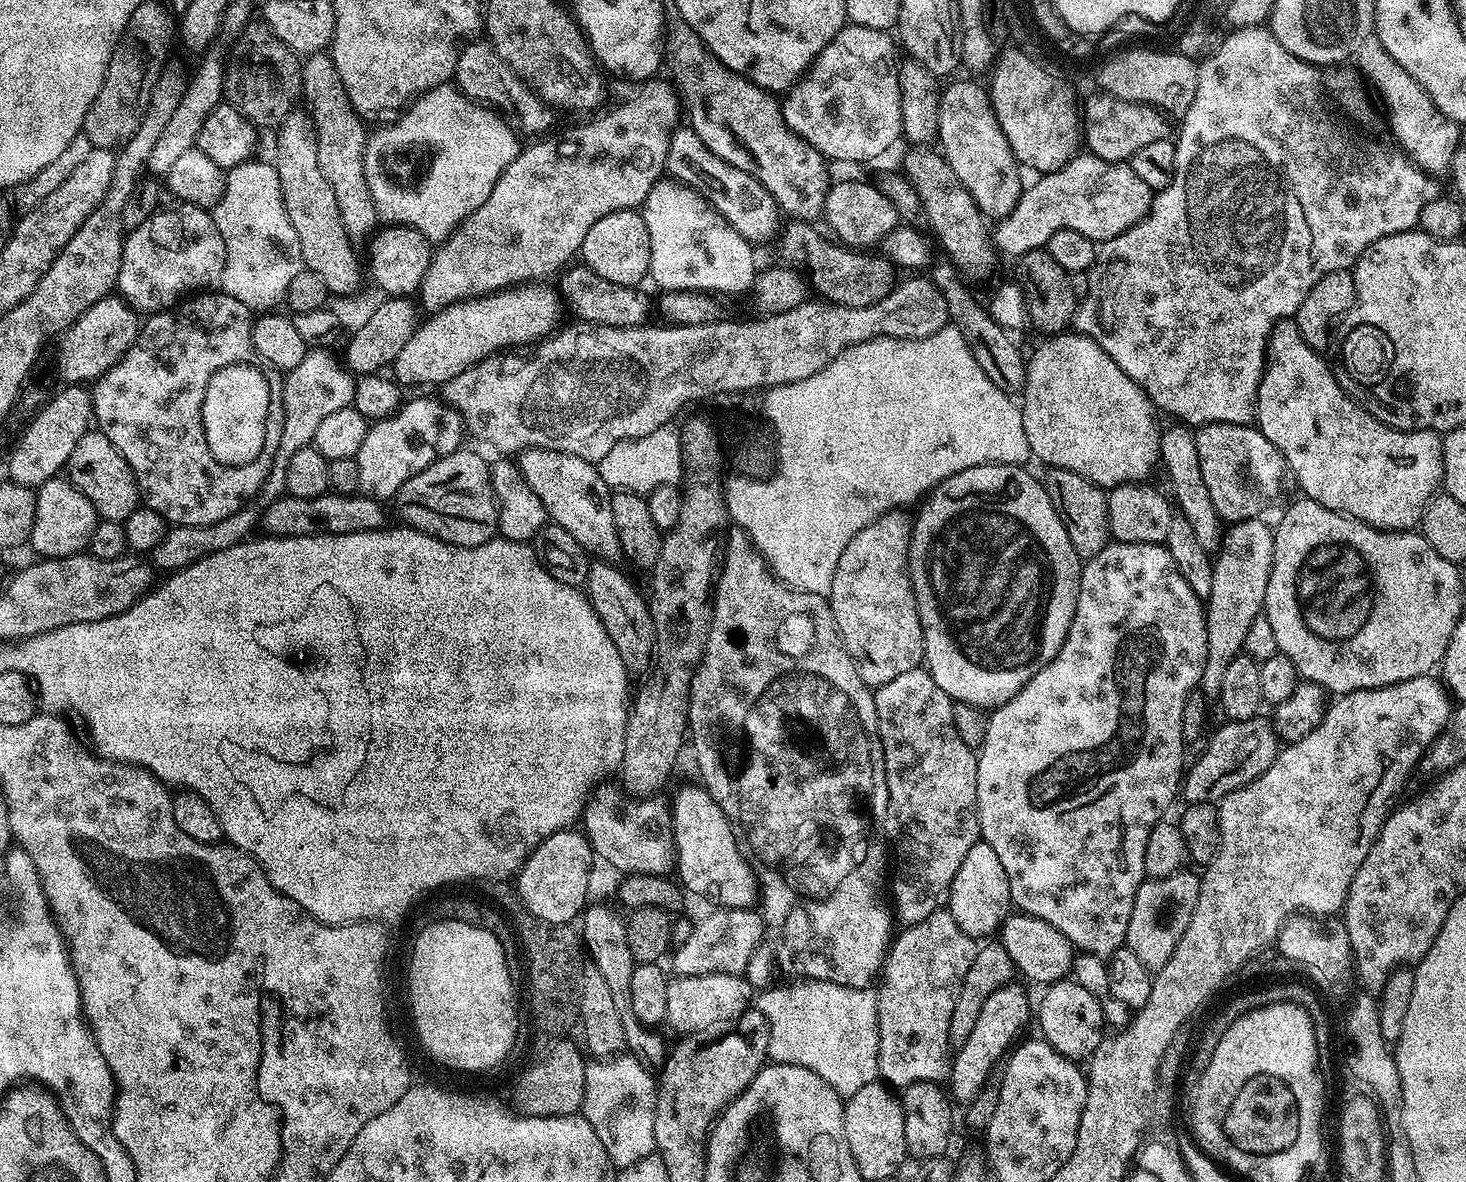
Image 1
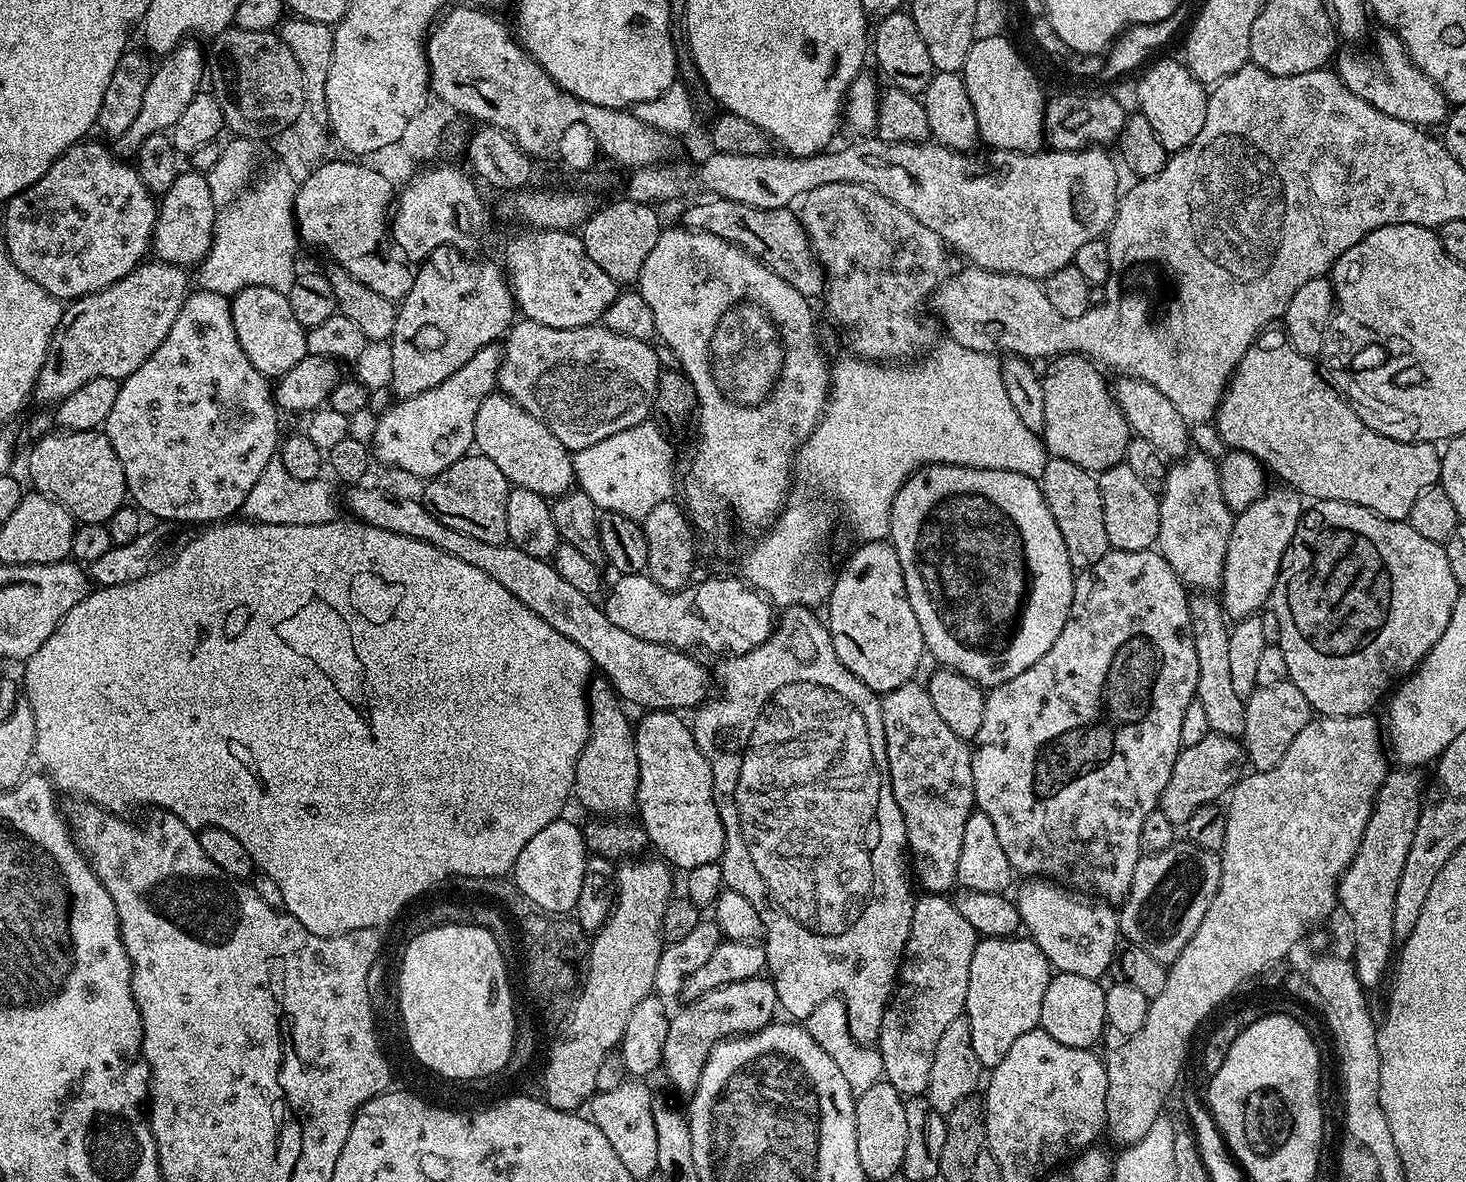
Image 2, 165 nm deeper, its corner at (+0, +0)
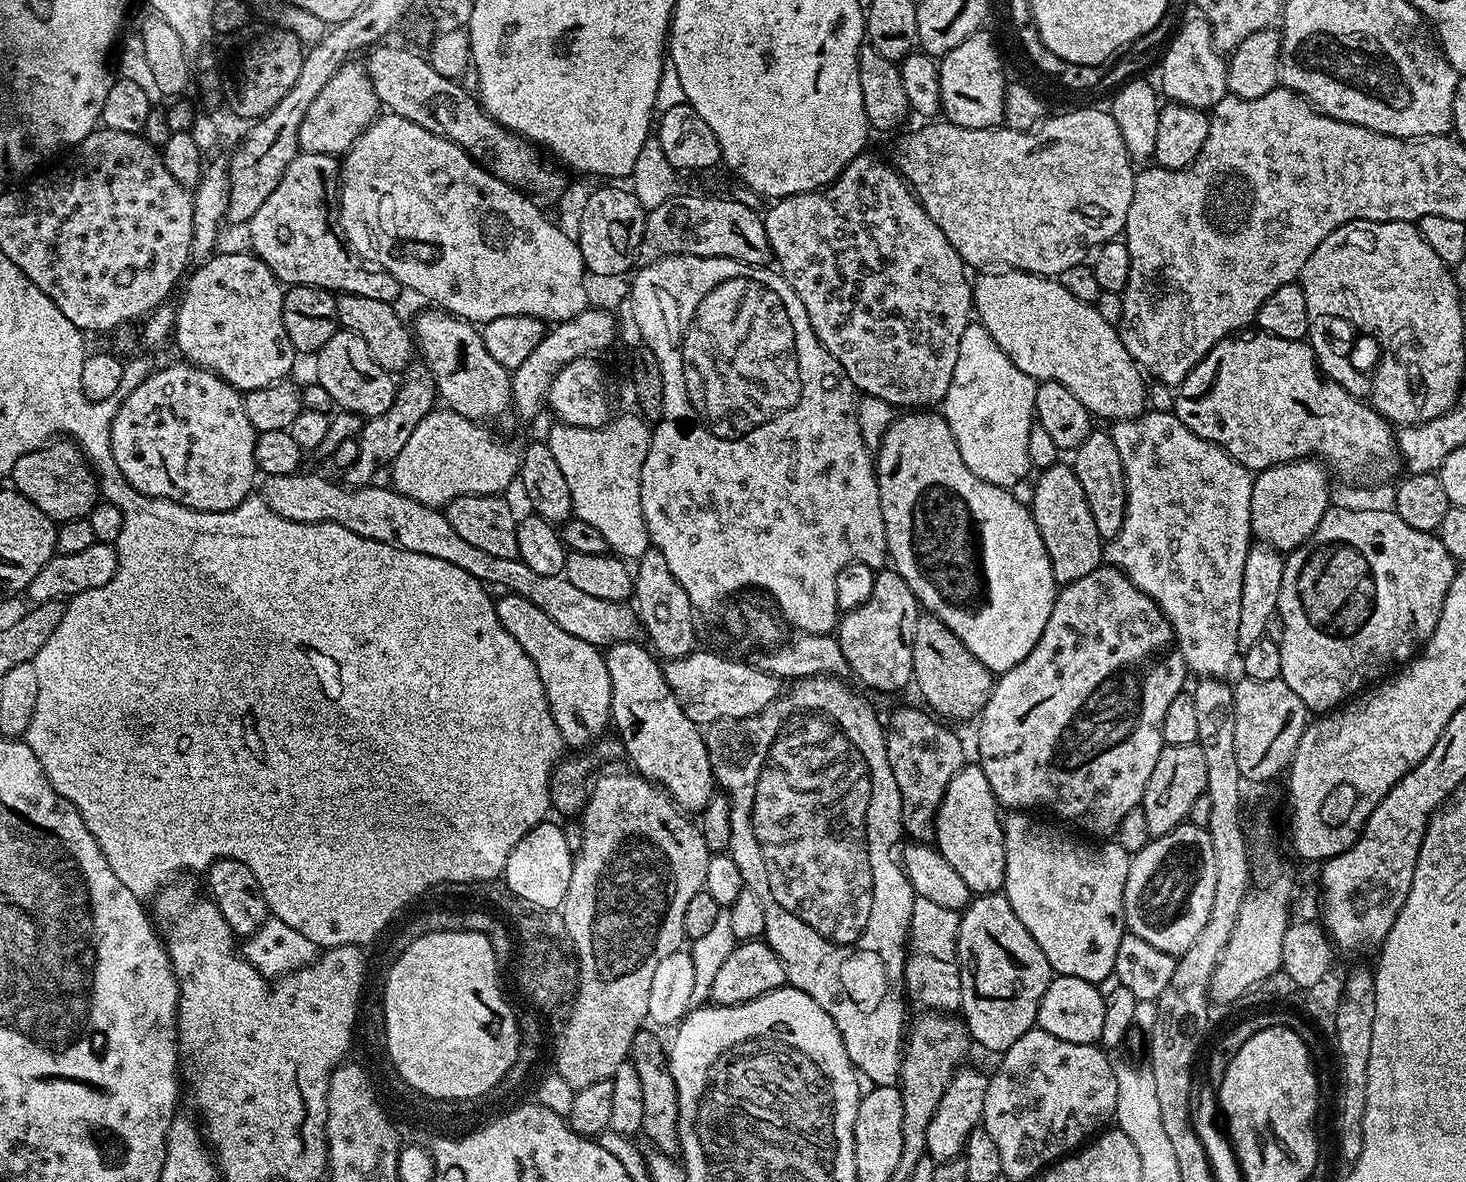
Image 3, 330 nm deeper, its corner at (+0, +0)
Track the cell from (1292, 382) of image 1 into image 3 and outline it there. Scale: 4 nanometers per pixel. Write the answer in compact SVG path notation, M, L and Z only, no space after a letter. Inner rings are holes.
M1257 331L1256 336L1244 337L1244 334L1233 334L1227 340L1220 340L1213 346L1202 359L1196 363L1195 375L1208 376L1208 389L1200 392L1197 396L1192 396L1191 379L1181 382L1175 389L1176 405L1174 411L1176 417L1190 430L1194 430L1194 434L1198 434L1198 438L1206 438L1210 442L1214 442L1222 450L1226 450L1226 454L1230 454L1242 466L1246 466L1253 473L1263 472L1265 468L1273 468L1279 464L1288 464L1291 460L1307 460L1309 458L1319 458L1333 473L1336 472L1344 480L1353 480L1356 484L1384 484L1387 480L1395 481L1402 472L1402 461L1398 451L1398 436L1387 419L1381 416L1371 403L1359 400L1355 396L1355 391L1349 390L1345 385L1334 382L1330 377L1321 372L1316 362L1315 352L1311 345L1304 340L1287 340L1286 338L1278 338L1277 336L1269 336L1267 332Z

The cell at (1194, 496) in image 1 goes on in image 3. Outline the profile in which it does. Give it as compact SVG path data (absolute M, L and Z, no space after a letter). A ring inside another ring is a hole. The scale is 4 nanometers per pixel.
M988 270L977 276L980 277L975 277L972 285L972 303L974 305L975 319L988 331L990 338L994 338L994 342L998 342L998 346L1002 346L1002 350L1010 358L1010 362L1014 362L1014 366L1018 366L1018 370L1022 370L1022 374L1030 374L1030 378L1034 378L1037 382L1057 380L1059 384L1066 386L1066 390L1070 390L1070 394L1074 394L1074 398L1078 398L1078 402L1082 402L1082 406L1086 406L1086 410L1092 413L1093 417L1100 419L1101 416L1102 419L1108 420L1107 422L1132 420L1135 416L1144 415L1149 407L1148 388L1144 385L1145 373L1126 350L1117 325L1106 322L1106 318L1102 318L1102 314L1098 314L1095 304L1078 302L1078 298L1074 298L1074 294L1070 294L1070 290L1066 290L1066 286L1062 286L1059 279L1050 276L1039 276L1038 274L1017 272L1015 270Z

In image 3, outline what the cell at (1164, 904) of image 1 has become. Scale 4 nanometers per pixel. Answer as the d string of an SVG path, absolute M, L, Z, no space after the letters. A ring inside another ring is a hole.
M1182 823L1174 830L1149 840L1141 852L1135 853L1130 862L1130 874L1126 874L1124 895L1124 923L1133 936L1143 938L1166 954L1181 957L1198 938L1206 918L1210 918L1210 906L1214 903L1214 849L1210 846L1207 828Z

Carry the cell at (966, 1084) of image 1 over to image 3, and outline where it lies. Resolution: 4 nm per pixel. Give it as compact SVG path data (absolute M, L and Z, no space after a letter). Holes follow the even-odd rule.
M1000 892L977 895L960 913L956 959L960 962L962 982L959 1011L969 1037L975 1043L977 1040L986 1051L1003 1054L1010 1046L1014 1046L1014 1042L1018 1042L1018 1038L1022 1038L1022 1034L1037 1027L1038 1006L1054 975L1050 962L1046 962L1042 946L1030 938L1030 930L1018 922L1018 914L1014 914L1010 902Z

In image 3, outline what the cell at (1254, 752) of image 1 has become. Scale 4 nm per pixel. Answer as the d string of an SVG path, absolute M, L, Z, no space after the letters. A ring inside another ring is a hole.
M1197 743L1186 746L1165 744L1164 749L1158 754L1158 763L1150 773L1150 782L1146 782L1142 801L1146 826L1152 837L1166 834L1185 823L1190 814L1190 806L1194 806L1197 798L1205 795L1207 791L1206 758L1202 755L1200 745Z

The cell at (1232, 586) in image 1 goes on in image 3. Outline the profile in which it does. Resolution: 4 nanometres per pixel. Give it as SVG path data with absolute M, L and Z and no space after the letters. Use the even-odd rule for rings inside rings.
M1316 458L1291 460L1288 464L1255 473L1250 494L1253 537L1281 554L1292 552L1299 544L1306 543L1330 507L1328 476L1329 469Z

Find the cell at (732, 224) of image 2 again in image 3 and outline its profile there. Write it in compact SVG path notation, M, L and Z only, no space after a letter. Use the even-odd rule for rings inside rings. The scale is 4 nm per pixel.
M682 194L672 195L644 218L639 259L651 262L664 256L730 258L753 266L767 265L773 259L772 247L764 233L764 217L759 211L756 213L740 200Z

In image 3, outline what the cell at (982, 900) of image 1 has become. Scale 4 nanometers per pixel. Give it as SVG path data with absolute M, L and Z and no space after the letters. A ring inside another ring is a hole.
M968 762L950 778L946 794L938 806L934 846L954 866L973 894L1000 892L1006 878L1006 850L1002 812L986 782L986 774L979 763Z

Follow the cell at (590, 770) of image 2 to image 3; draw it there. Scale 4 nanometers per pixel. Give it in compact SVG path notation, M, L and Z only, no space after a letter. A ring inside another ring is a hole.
M511 594L501 596L504 597L495 601L498 618L504 629L514 634L518 646L530 654L530 662L534 662L538 678L542 678L546 702L565 745L572 750L587 749L609 731L612 719L612 683L604 652L597 645L574 638L574 634L566 634L534 602Z

